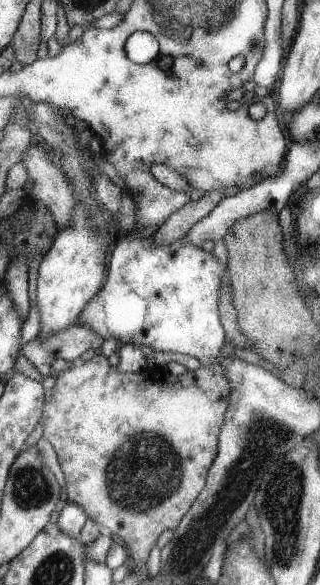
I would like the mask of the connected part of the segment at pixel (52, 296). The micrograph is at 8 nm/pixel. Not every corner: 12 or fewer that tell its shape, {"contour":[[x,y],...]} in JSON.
{"contour":[[87,202],[58,230],[38,278],[40,334],[73,326],[103,286]]}

